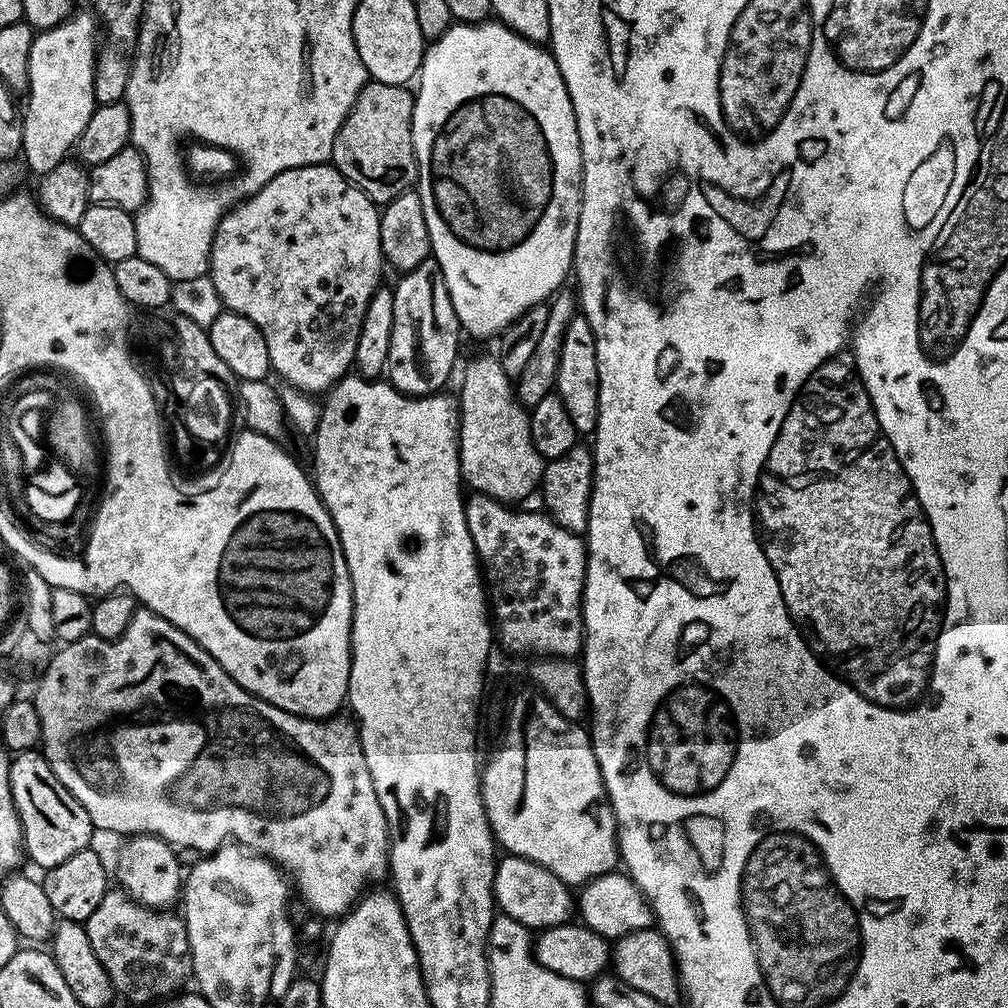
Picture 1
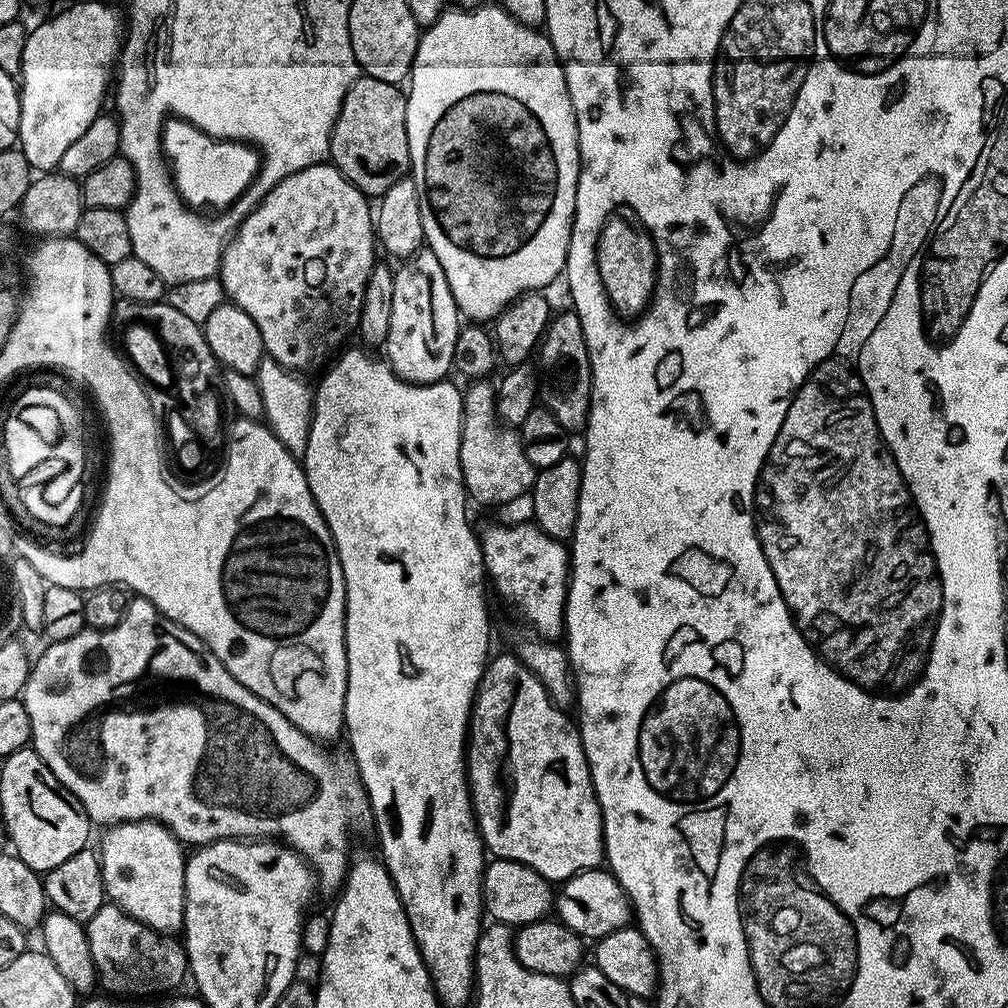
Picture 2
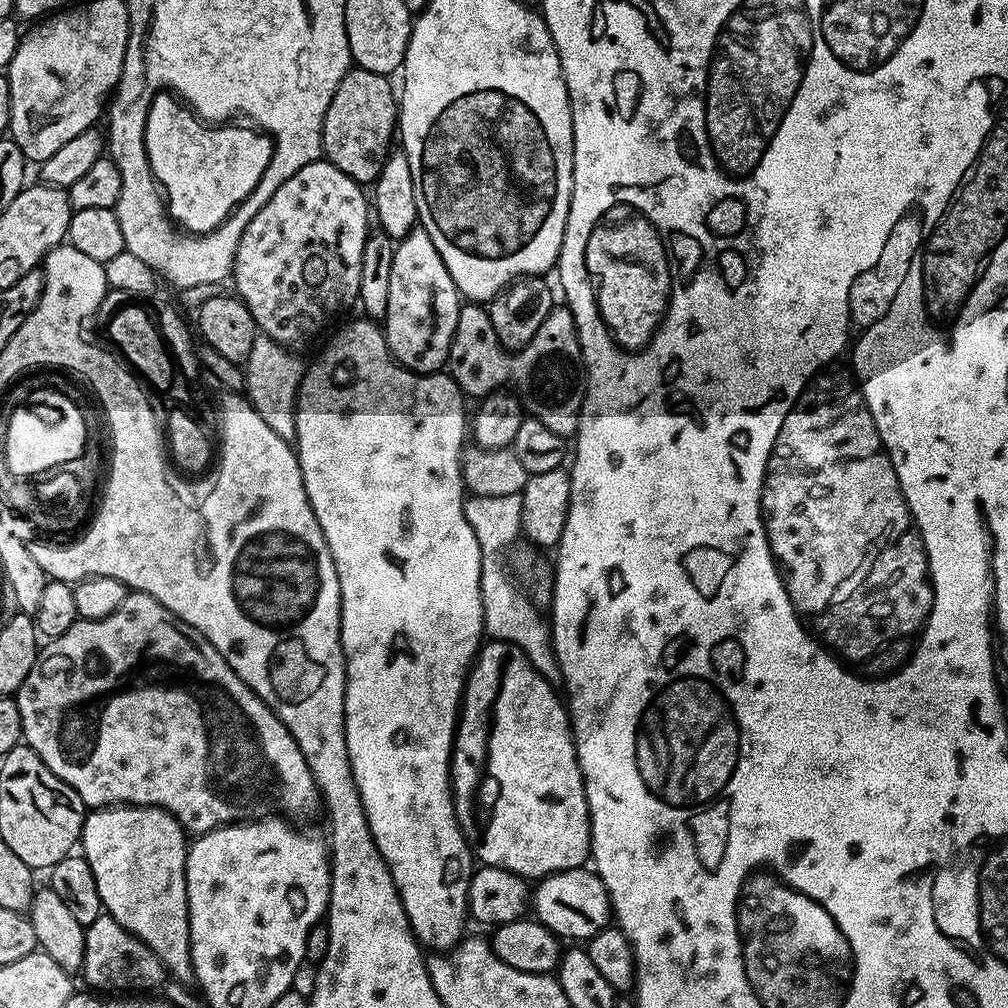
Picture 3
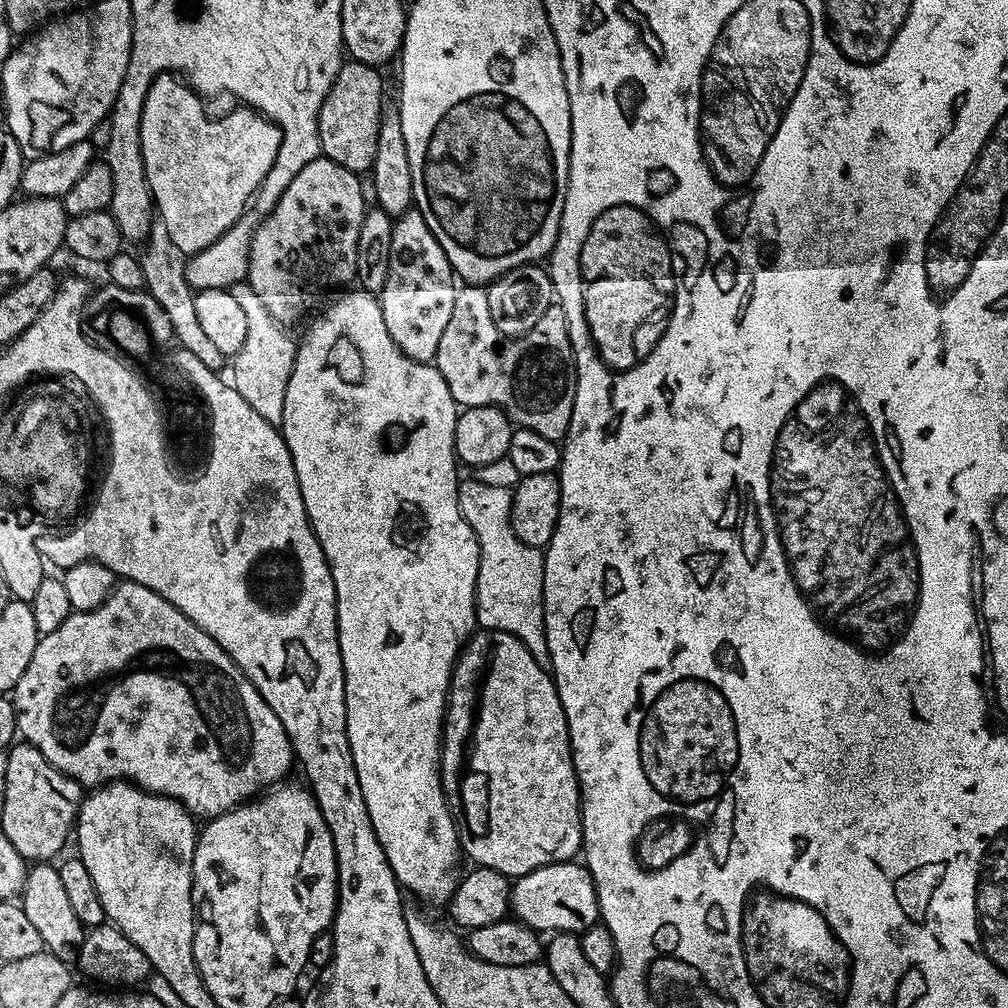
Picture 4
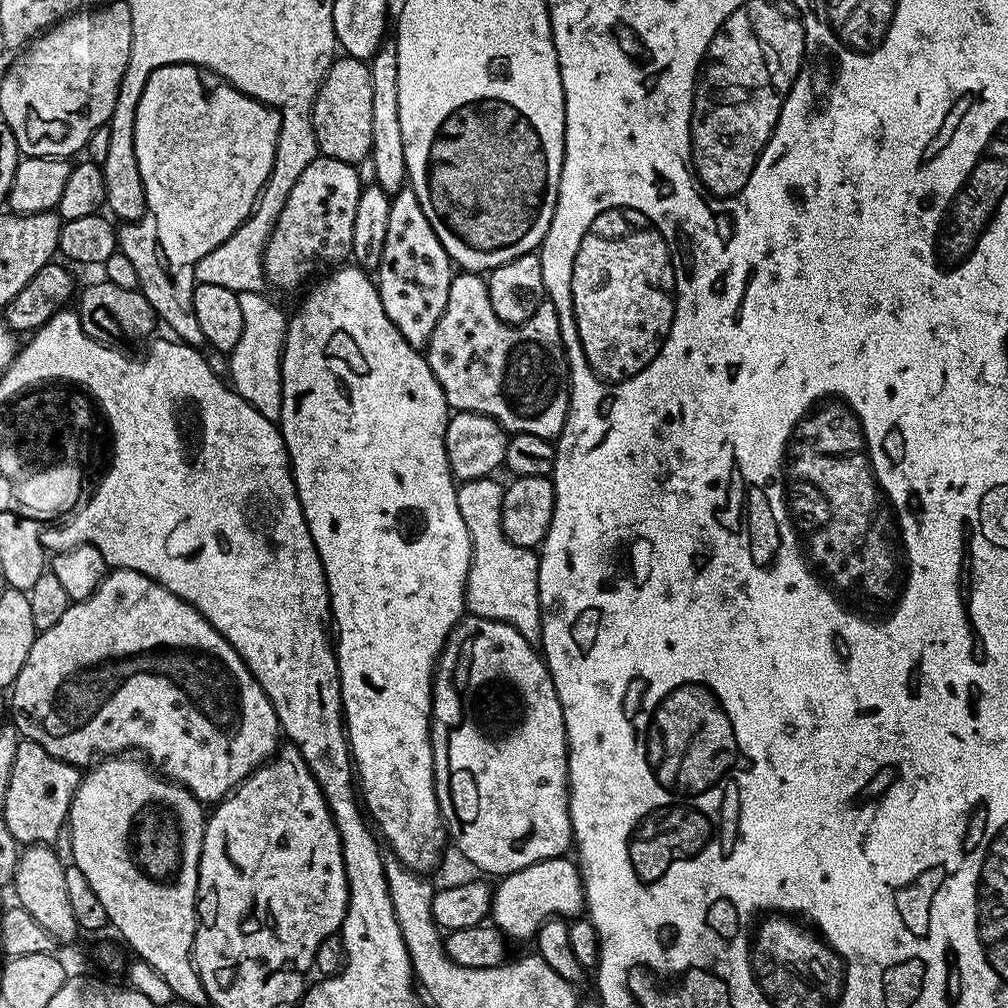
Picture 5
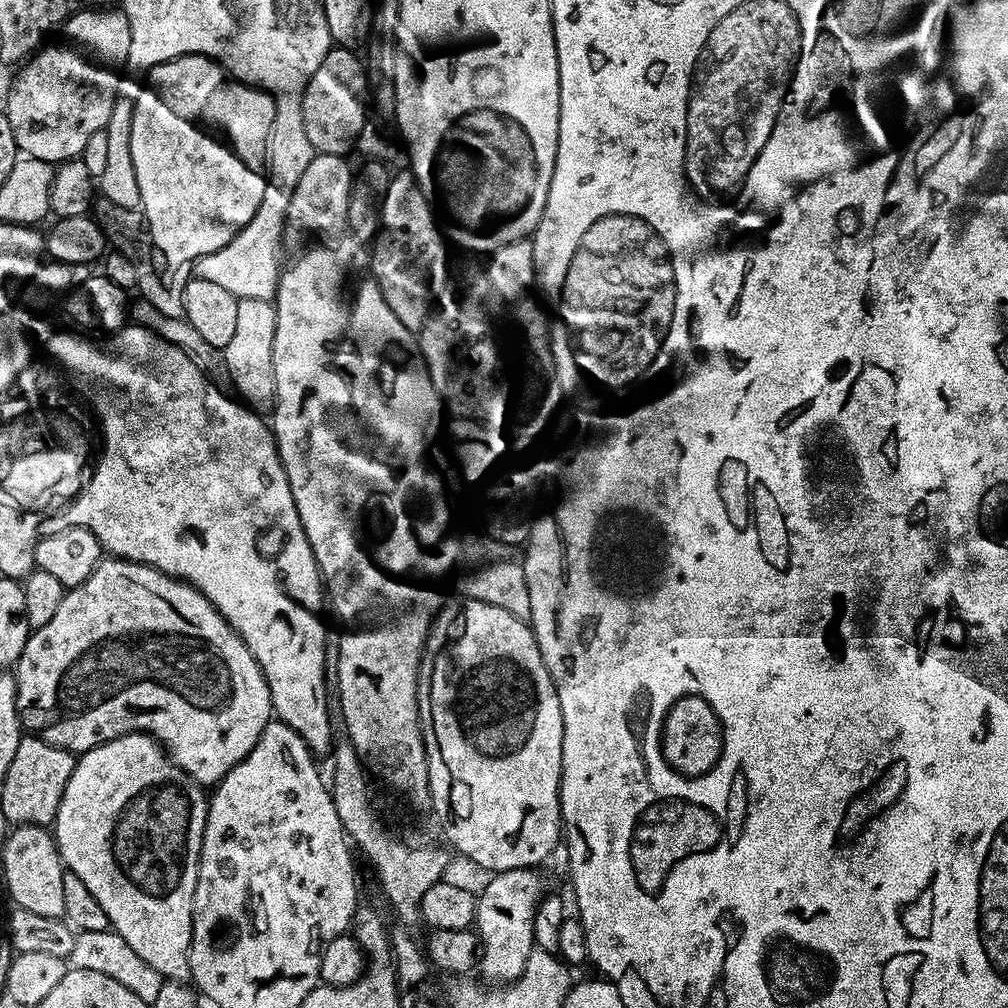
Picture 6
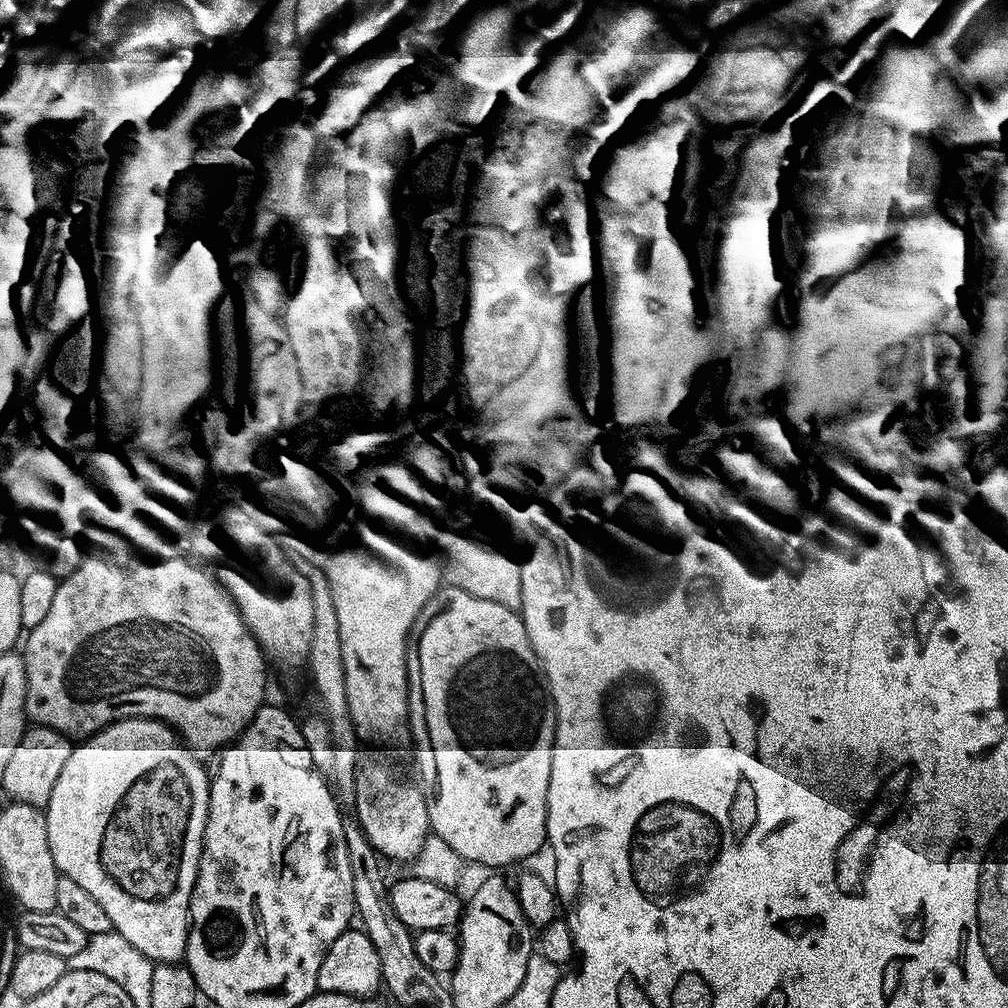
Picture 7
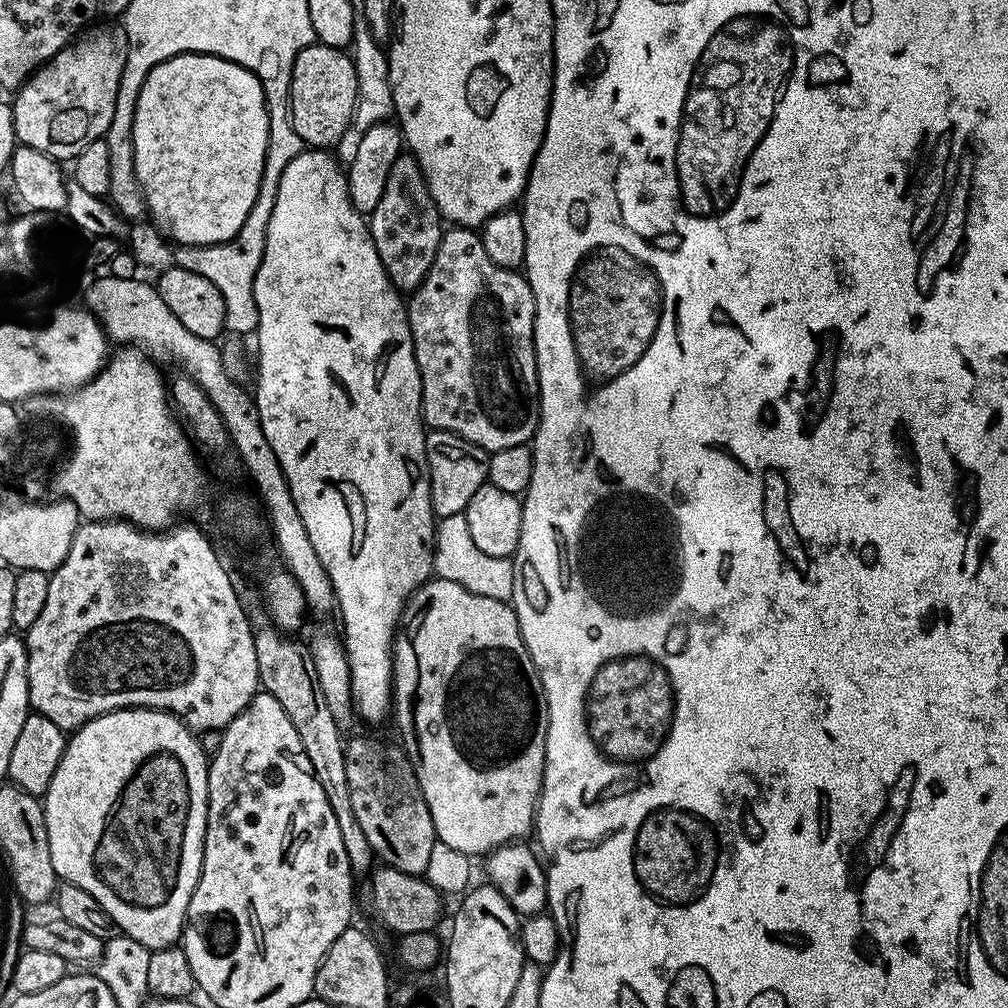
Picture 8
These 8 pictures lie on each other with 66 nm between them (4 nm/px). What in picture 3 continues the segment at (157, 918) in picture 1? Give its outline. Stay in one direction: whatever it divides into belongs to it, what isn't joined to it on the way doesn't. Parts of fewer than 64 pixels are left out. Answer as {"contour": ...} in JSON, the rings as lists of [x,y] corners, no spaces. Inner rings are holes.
{"contour":[[[102,914],[85,927],[84,937],[86,950],[82,975],[92,987],[89,989],[104,994],[148,994],[151,988],[160,988],[165,983],[166,969],[158,954],[154,954],[154,950],[150,950],[150,946],[143,944],[133,932],[124,929],[113,916]]]}

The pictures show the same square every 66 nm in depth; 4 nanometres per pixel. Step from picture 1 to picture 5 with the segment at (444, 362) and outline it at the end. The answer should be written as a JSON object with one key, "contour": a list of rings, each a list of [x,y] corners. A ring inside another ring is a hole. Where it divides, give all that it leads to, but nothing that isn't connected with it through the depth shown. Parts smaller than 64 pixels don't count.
{"contour":[[[411,186],[400,189],[390,200],[390,222],[386,225],[386,246],[382,249],[382,262],[374,276],[374,283],[382,298],[382,310],[386,310],[386,318],[398,326],[398,334],[410,342],[410,346],[424,350],[430,342],[430,334],[434,334],[434,326],[438,326],[438,318],[446,310],[448,295],[454,291],[452,284],[454,265],[442,242],[438,242],[438,234],[430,226],[426,213],[422,210],[422,202],[418,202],[418,194],[414,194]]]}

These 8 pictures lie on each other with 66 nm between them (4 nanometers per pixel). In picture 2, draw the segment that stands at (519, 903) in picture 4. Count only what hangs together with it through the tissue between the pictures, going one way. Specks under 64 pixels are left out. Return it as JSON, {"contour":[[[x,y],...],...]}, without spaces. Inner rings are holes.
{"contour":[[[603,867],[591,868],[563,881],[554,896],[554,912],[560,923],[589,942],[598,941],[606,934],[614,934],[614,930],[619,928],[629,927],[634,916],[622,886],[611,871]]]}

